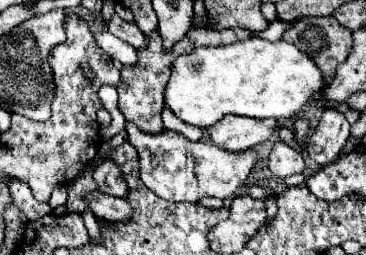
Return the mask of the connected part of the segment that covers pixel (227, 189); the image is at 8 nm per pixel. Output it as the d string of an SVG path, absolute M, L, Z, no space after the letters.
M125 124L127 140L139 152L141 164L141 180L149 190L153 190L163 200L173 202L199 202L205 196L215 196L221 200L239 196L245 186L251 170L259 162L259 154L255 150L243 150L237 154L225 152L209 142L191 142L179 132L163 130L161 134L149 136L143 134L137 126Z

